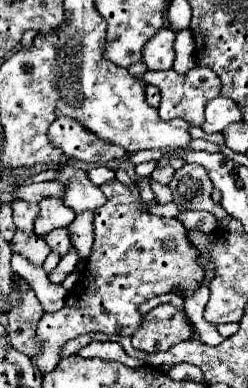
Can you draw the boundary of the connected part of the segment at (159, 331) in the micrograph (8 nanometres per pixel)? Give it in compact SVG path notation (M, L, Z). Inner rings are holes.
M161 304L153 308L137 328L133 338L133 348L143 352L165 352L173 344L189 340L193 336L193 326L187 314L173 304Z

